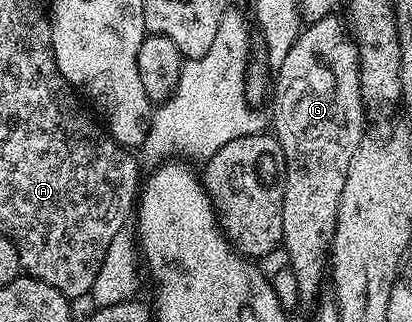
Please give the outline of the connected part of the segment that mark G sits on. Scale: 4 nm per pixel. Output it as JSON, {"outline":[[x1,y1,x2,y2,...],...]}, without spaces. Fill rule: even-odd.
{"outline":[[341,16,309,22,299,32,288,55,277,62,276,69,278,78,276,75,272,81,272,132,281,143,286,160,281,182,282,245,290,260,288,268,296,275,301,304,313,306,319,300,322,280,328,277,330,244,334,242,344,179,348,179,354,152,368,129,368,113,360,91,357,40,351,37]]}

